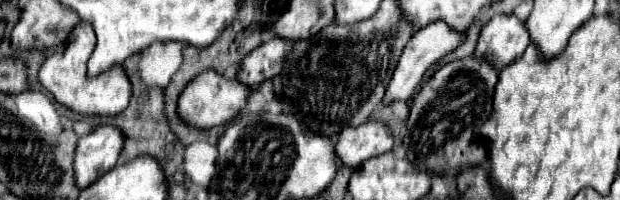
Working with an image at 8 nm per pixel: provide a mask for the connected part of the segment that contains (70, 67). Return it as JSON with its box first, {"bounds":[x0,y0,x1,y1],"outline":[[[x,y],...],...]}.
{"bounds":[38,23,132,117],"outline":[[[78,23],[74,25],[74,29],[68,35],[68,41],[64,45],[62,55],[48,53],[48,57],[44,59],[40,71],[38,71],[38,81],[54,95],[54,99],[72,109],[74,113],[80,113],[84,117],[92,117],[92,115],[118,115],[128,107],[128,101],[132,97],[132,85],[124,73],[124,69],[120,65],[114,65],[112,69],[104,71],[98,77],[88,77],[86,75],[86,63],[90,59],[90,53],[94,51],[94,31],[90,25]]]}

